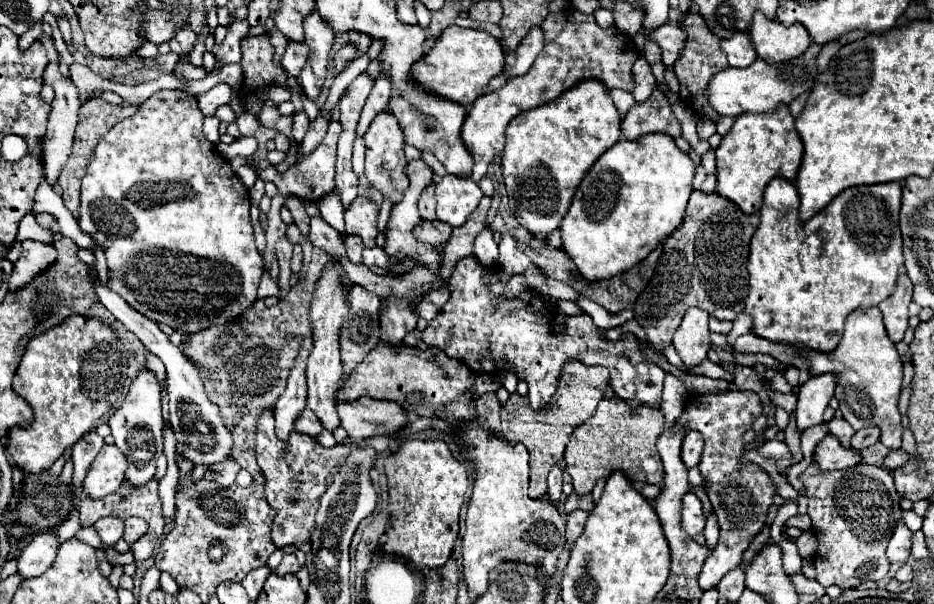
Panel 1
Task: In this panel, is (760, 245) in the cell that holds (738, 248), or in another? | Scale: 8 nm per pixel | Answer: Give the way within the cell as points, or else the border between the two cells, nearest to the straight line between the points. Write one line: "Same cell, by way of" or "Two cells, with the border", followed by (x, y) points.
Two cells, with the border (744, 312), (745, 300), (749, 289), (749, 273), (746, 269), (746, 263), (748, 262), (750, 241), (759, 227), (759, 215), (757, 214)

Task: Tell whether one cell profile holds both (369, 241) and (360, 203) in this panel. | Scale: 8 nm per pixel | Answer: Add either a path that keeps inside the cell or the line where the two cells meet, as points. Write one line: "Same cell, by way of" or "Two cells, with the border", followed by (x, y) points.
Same cell, by way of (366, 223)

